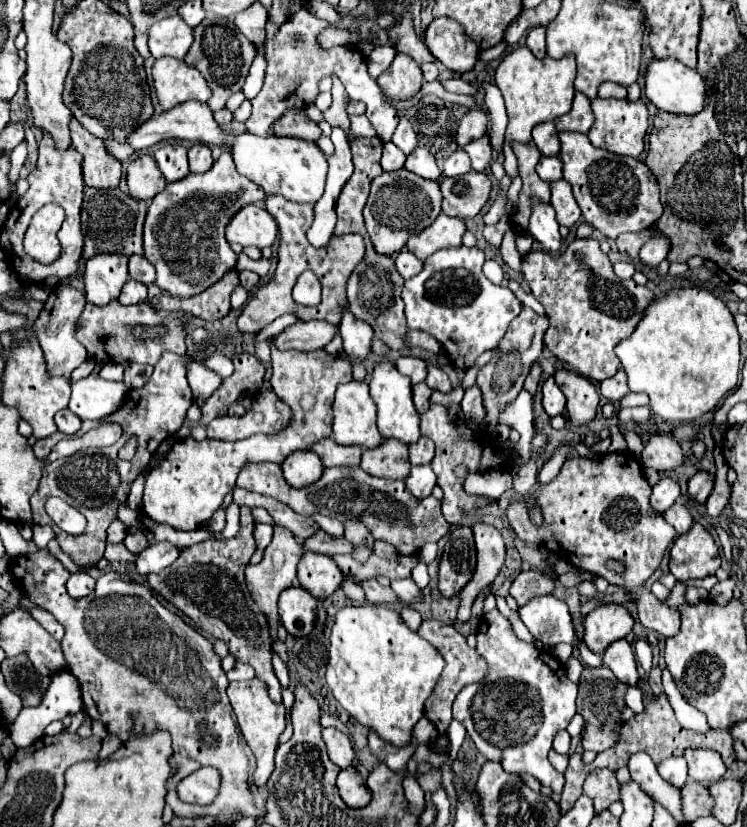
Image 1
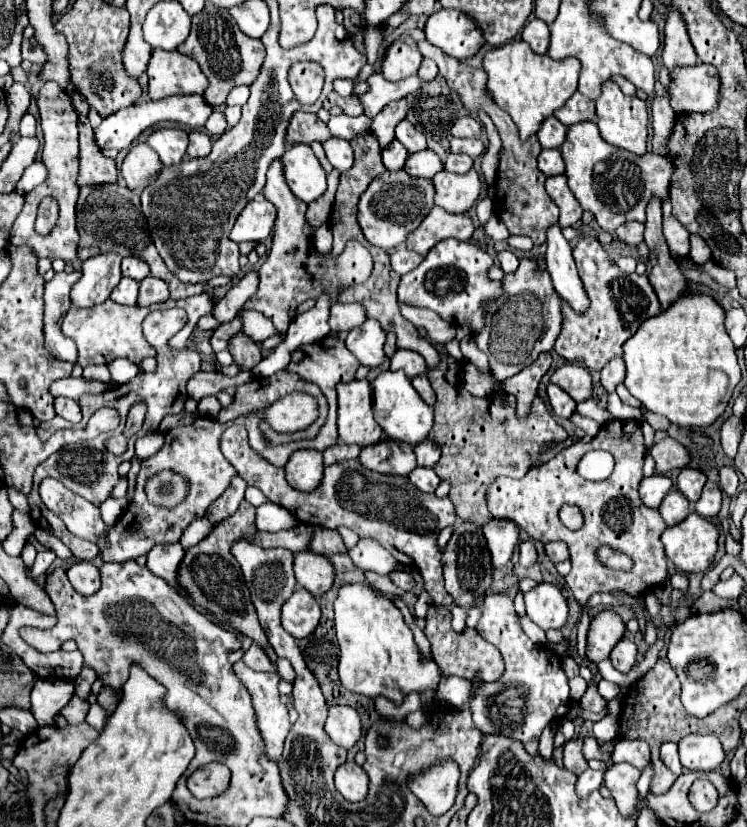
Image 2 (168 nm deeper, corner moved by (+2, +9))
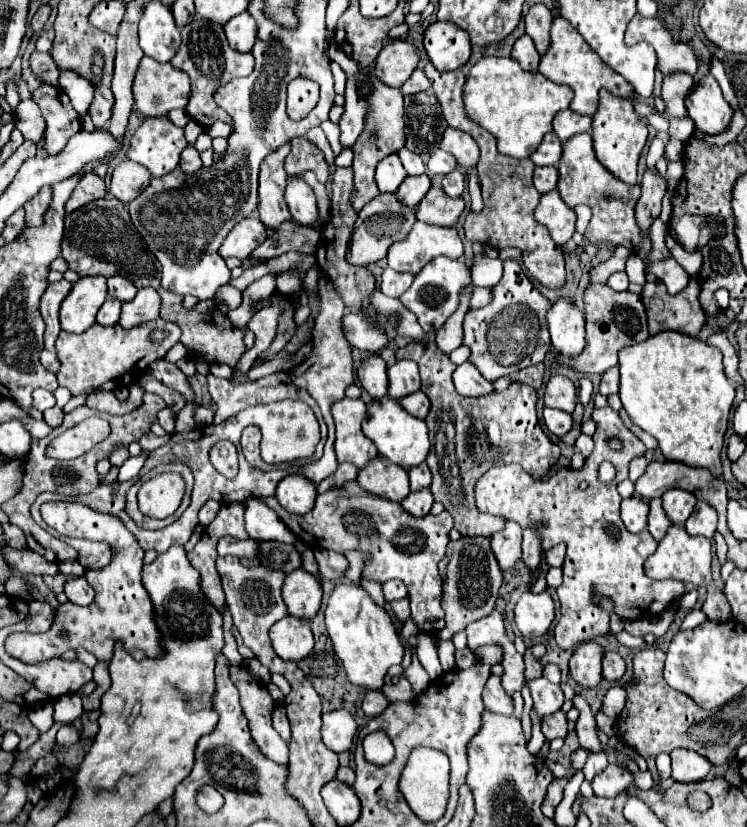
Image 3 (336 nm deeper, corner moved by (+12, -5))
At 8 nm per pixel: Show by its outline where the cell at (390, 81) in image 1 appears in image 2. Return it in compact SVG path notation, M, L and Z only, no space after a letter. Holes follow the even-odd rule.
M404 35L386 49L386 57L382 61L382 75L388 81L406 79L410 75L416 75L420 61L422 61L422 55L416 47L416 41Z

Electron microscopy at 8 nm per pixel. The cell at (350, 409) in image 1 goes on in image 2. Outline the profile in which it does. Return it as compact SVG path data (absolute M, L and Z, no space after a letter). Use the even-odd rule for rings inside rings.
M354 379L348 383L338 383L338 435L344 443L356 443L360 447L374 445L382 439L382 429L374 421L372 411L372 389L366 379Z

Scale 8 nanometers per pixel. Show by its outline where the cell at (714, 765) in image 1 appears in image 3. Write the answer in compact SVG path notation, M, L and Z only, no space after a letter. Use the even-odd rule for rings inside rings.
M676 749L670 753L672 757L672 779L674 781L700 781L708 775L712 765L702 755L688 751L688 749Z

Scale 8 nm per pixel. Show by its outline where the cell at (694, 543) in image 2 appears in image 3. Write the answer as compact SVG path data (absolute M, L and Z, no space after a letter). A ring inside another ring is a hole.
M672 525L666 533L666 537L658 543L658 549L654 555L650 555L644 563L646 575L650 579L678 579L684 583L708 587L712 583L712 543L706 537L692 537L686 533L686 529Z

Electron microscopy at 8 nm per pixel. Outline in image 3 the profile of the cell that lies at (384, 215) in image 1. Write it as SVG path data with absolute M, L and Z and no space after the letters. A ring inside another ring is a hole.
M380 193L378 197L374 197L360 213L358 213L358 219L354 223L354 233L352 233L352 241L350 241L350 249L348 249L348 263L352 265L360 265L360 267L366 267L370 263L376 263L376 261L382 261L386 259L386 251L392 243L396 241L402 241L408 231L412 229L416 221L416 213L414 209L402 205L394 193Z

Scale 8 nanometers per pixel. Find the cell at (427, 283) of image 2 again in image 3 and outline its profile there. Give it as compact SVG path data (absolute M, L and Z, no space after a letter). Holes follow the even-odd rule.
M436 257L414 277L412 287L400 297L400 301L418 317L420 327L432 335L432 331L440 329L444 321L458 309L460 289L466 287L470 281L472 277L468 265L464 265L462 261L452 261L448 257Z

